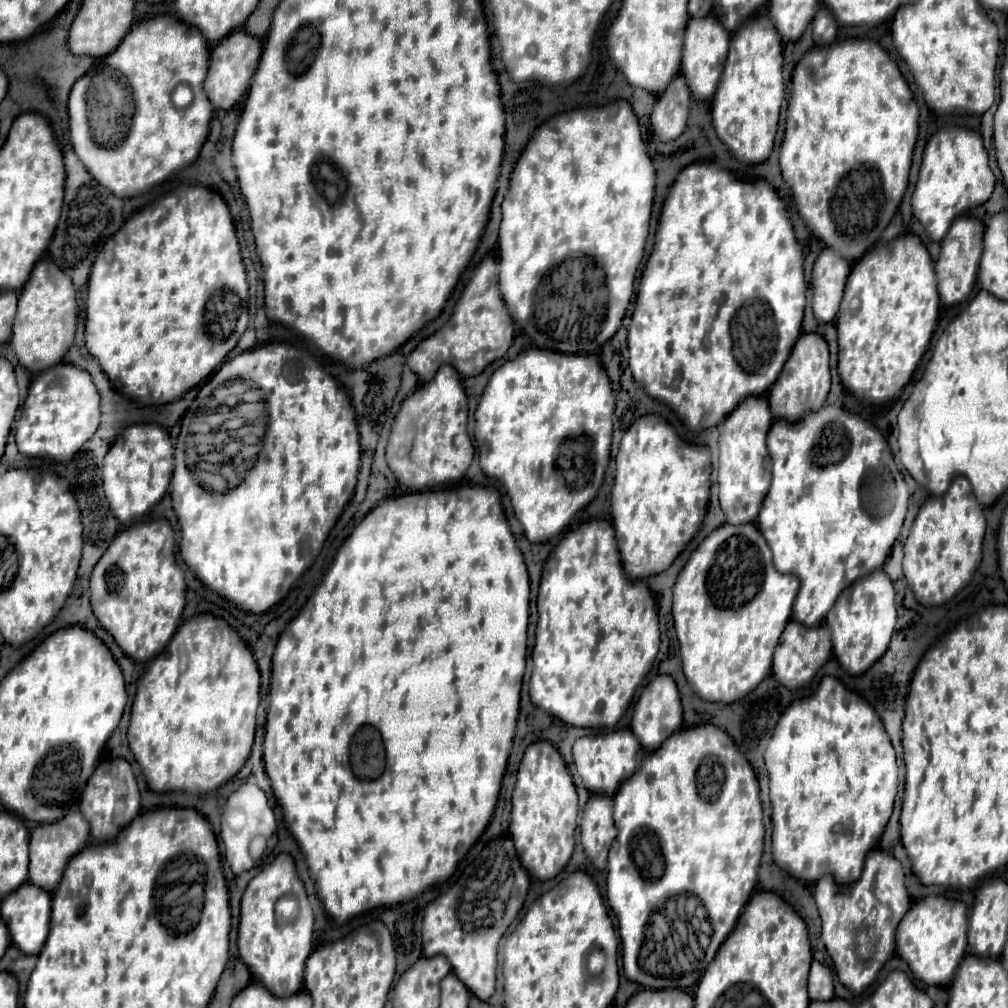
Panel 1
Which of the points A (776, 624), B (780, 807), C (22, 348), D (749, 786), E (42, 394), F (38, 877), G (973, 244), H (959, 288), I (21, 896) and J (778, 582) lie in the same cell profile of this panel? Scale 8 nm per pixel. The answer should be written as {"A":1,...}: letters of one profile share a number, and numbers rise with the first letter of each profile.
{"A":1,"B":2,"C":3,"D":4,"E":5,"F":6,"G":7,"H":7,"I":8,"J":1}

